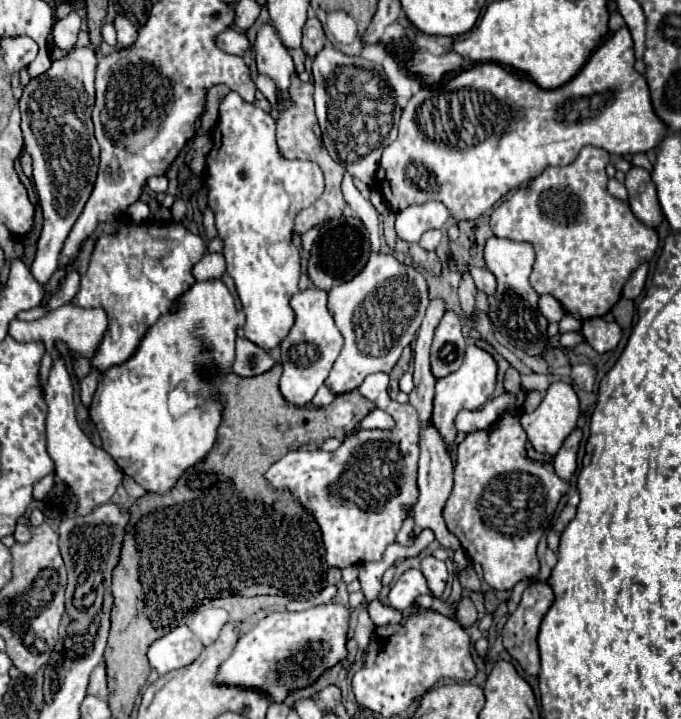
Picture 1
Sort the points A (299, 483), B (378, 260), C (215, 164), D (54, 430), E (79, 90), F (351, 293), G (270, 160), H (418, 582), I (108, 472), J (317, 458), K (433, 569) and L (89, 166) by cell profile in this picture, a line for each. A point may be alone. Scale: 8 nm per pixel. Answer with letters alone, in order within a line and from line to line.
A J
B F
C G
D I
E L
H
K

